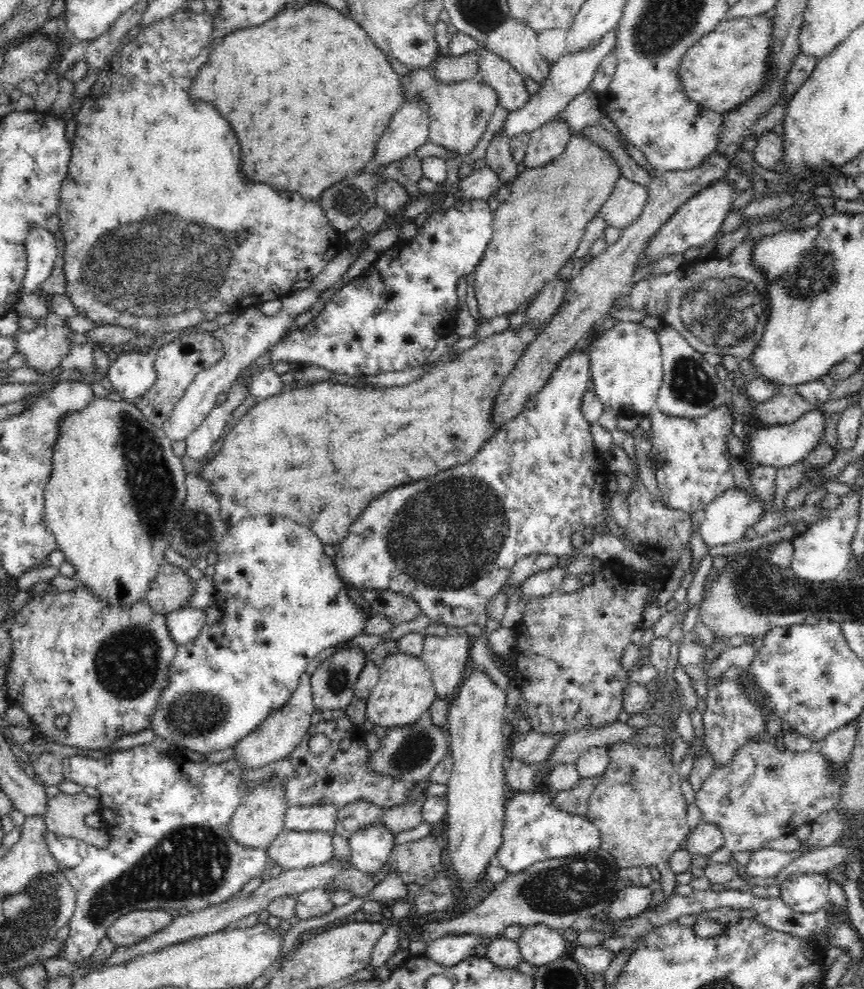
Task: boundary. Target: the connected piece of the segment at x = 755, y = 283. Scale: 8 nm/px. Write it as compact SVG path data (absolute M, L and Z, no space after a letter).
M746 238L728 257L712 255L706 260L693 260L678 266L677 270L670 270L669 274L644 277L640 282L636 282L633 288L620 295L613 307L644 312L645 316L656 316L664 327L669 326L677 330L699 354L710 353L720 357L732 355L752 361L754 352L764 336L764 328L761 327L768 324L770 318L767 288L769 280L765 278L765 272L757 267L753 258L753 251L758 244L758 241L751 242Z

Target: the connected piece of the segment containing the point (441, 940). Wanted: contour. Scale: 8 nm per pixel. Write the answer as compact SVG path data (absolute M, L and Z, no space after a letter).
M445 934L431 940L425 950L430 959L444 966L454 966L458 962L474 955L474 948L485 944L482 935L468 934Z

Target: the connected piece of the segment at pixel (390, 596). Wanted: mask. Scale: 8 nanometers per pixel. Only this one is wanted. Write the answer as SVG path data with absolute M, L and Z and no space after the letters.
M360 589L360 594L375 614L387 616L392 624L402 624L423 613L417 602L402 593L382 589Z

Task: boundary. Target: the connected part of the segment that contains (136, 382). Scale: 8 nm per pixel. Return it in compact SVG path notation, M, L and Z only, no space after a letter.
M122 353L110 364L107 377L124 400L134 402L156 382L152 354Z

